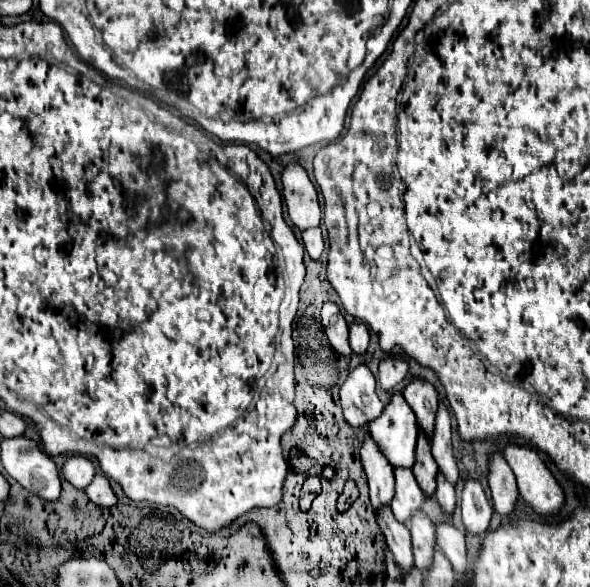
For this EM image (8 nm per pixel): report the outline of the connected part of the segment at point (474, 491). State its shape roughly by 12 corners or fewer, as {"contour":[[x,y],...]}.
{"contour":[[473,478],[461,492],[463,524],[485,534],[493,508]]}

